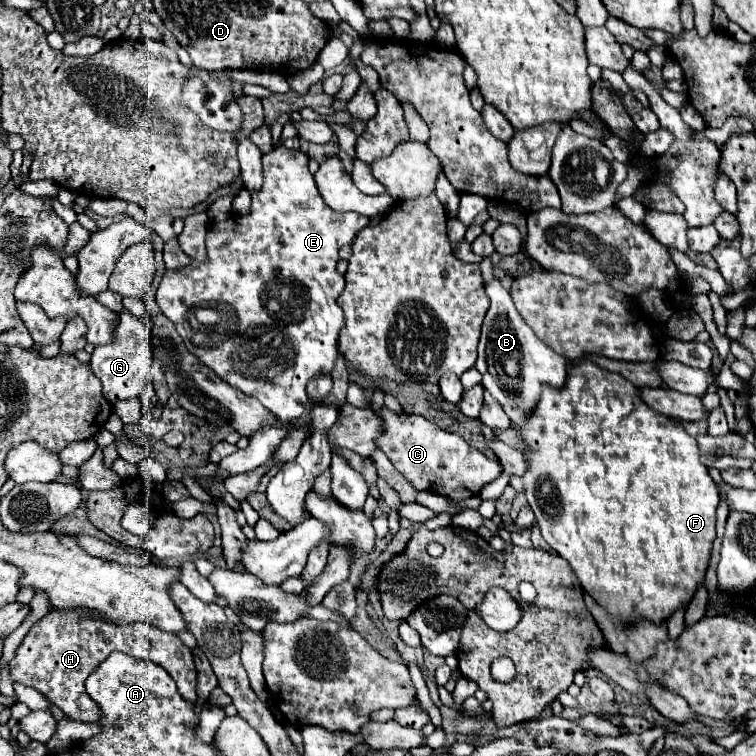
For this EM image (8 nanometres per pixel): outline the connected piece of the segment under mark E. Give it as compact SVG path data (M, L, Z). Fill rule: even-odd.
M284 145L282 147L276 147L274 151L262 155L262 165L264 165L264 173L266 173L266 181L264 181L264 187L262 191L254 193L252 195L252 209L248 215L244 217L230 217L226 219L224 223L214 223L206 235L206 249L208 249L208 261L206 263L200 263L200 261L192 261L192 265L188 267L182 267L182 269L176 269L176 271L166 271L160 285L158 285L158 291L156 291L156 301L158 301L158 307L160 311L174 323L176 331L180 333L182 341L186 343L188 351L194 353L208 369L212 369L220 379L224 379L228 385L240 389L242 393L246 395L252 395L256 397L268 411L272 411L276 417L278 417L278 423L280 425L286 425L286 423L294 423L294 419L298 419L306 409L308 409L308 395L306 395L306 385L310 379L314 379L318 373L330 373L332 367L334 367L334 361L338 357L338 349L336 349L336 341L338 341L338 335L340 335L340 329L342 329L342 309L338 307L336 303L336 297L342 293L344 289L344 277L336 271L336 263L338 263L338 251L340 247L344 245L352 245L354 237L370 223L368 217L364 215L358 215L358 213L338 213L334 209L330 209L318 187L316 187L316 181L314 181L314 175L308 171L308 157L302 153L302 151L292 151L292 149L286 149ZM280 285L288 285L288 303L282 303L282 315L278 317L272 317L266 309L266 301L276 295L278 287ZM208 305L222 305L222 307L232 307L232 309L240 309L240 327L238 333L248 333L248 335L230 335L230 337L222 337L224 331L220 331L222 325L214 325L214 327L208 327L208 325L202 325L198 319L196 319L196 309L202 309L202 307L208 307Z

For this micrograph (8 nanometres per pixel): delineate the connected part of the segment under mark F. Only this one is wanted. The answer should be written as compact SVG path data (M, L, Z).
M580 363L576 367L570 367L566 385L560 391L544 387L532 417L522 429L516 431L526 439L530 447L530 453L524 453L530 463L530 471L526 471L526 475L522 477L526 483L524 495L528 499L528 505L536 515L536 523L542 531L544 541L550 545L550 549L554 549L562 559L570 563L582 589L590 597L594 597L596 603L602 605L610 615L618 617L624 625L634 625L640 619L648 619L656 625L662 625L674 611L686 607L692 601L696 589L704 583L704 573L708 569L712 555L712 543L716 539L716 507L718 507L718 489L712 477L708 475L708 469L702 467L700 463L696 439L690 437L682 429L682 425L678 425L674 419L658 415L648 405L644 405L642 399L638 399L638 389L626 383L626 379L622 379L620 375L612 375L604 369L598 369L598 365L592 363Z

